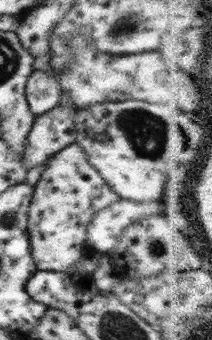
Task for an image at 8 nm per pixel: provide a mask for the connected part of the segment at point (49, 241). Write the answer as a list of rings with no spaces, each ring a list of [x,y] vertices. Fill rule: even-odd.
[[[76,143],[68,145],[54,154],[48,161],[48,166],[42,171],[39,181],[35,184],[35,193],[28,209],[28,232],[32,249],[32,258],[39,271],[58,271],[73,273],[81,261],[91,259],[93,250],[86,245],[86,229],[91,218],[98,211],[105,209],[110,203],[121,200],[113,189],[109,188],[102,175],[87,161],[82,147]]]

